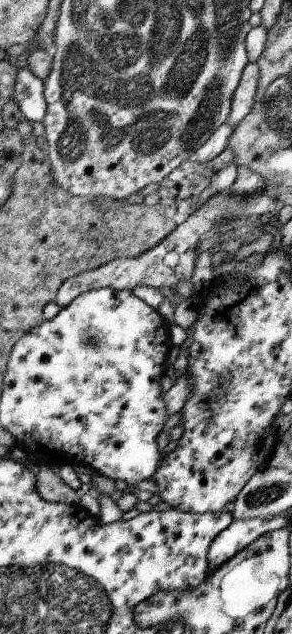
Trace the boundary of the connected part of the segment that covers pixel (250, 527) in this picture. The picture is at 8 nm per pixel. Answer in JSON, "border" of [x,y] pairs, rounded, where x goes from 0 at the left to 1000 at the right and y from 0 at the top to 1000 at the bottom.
{"border":[[[904,815],[801,819],[791,828],[723,856],[716,869],[719,899],[743,899],[743,894],[760,893],[767,886],[815,874],[836,863],[856,861],[911,838],[918,838],[918,831],[904,825]]]}

